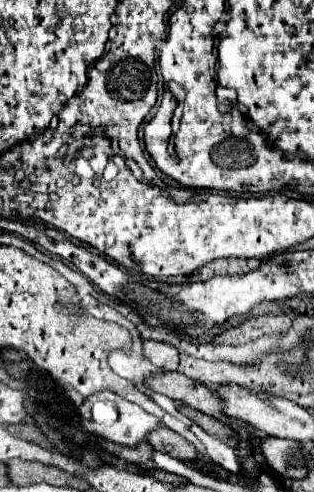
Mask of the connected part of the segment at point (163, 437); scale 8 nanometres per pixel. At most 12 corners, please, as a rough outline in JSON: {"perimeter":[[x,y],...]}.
{"perimeter":[[165,425],[147,435],[153,449],[187,461],[195,447]]}

